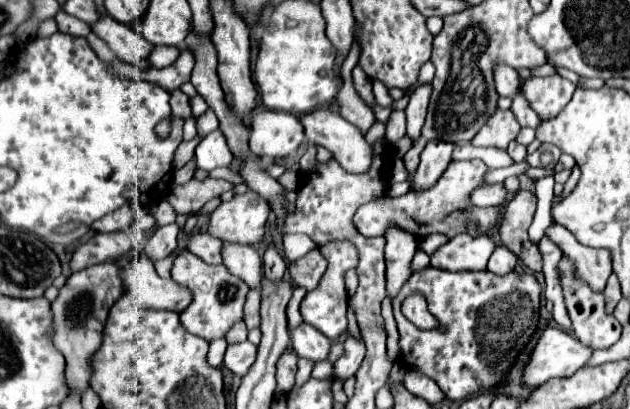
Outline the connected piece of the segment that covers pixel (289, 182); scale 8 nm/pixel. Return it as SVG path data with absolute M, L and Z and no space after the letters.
M287 170L285 174L281 174L281 176L277 178L277 182L279 182L285 190L293 190L293 192L295 192L295 190L299 188L299 174Z

